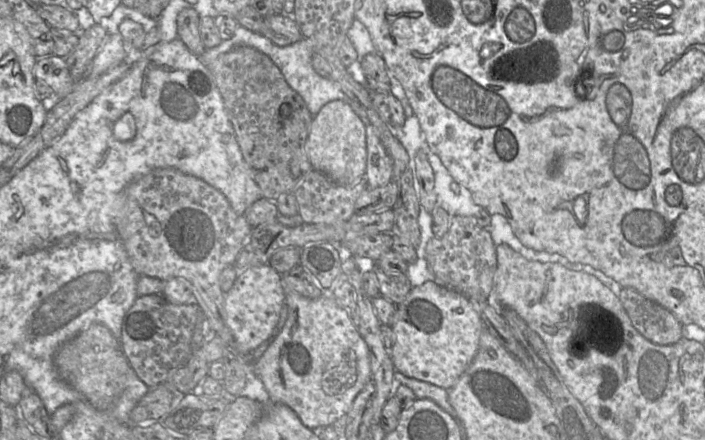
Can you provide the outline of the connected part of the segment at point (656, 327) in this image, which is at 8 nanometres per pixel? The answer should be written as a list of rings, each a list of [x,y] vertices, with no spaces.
[[[622,288],[618,297],[633,327],[648,341],[672,345],[683,338],[683,325],[666,308],[631,288]]]

